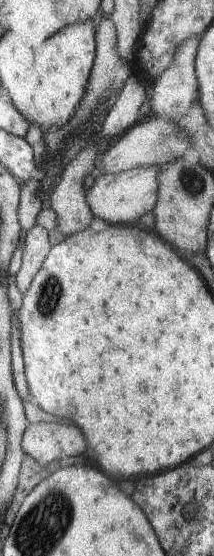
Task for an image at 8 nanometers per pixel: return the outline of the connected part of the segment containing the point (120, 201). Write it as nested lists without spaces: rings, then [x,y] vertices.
[[[133,167],[120,173],[101,174],[85,191],[90,213],[106,223],[132,223],[144,213],[152,211],[157,199],[158,180],[156,175],[161,167]]]

